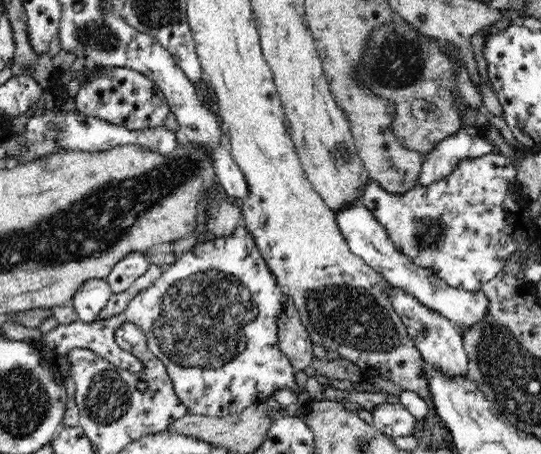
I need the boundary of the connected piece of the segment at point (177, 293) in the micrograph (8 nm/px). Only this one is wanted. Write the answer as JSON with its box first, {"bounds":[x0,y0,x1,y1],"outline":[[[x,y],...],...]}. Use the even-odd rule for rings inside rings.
{"bounds":[40,227,302,415],"outline":[[[245,227],[236,229],[228,236],[198,244],[180,255],[178,261],[164,268],[152,285],[137,293],[118,317],[92,322],[79,320],[69,325],[59,325],[42,335],[40,343],[45,350],[55,355],[67,354],[74,348],[90,349],[112,365],[128,372],[136,372],[140,361],[115,342],[116,327],[132,323],[144,332],[148,349],[163,361],[182,405],[187,407],[188,413],[196,415],[236,415],[248,406],[270,398],[274,391],[286,387],[294,393],[302,393],[302,388],[296,382],[298,371],[282,353],[277,338],[278,319],[284,311],[284,304],[291,302],[290,296],[278,285],[277,278],[262,258],[254,237]]]}

